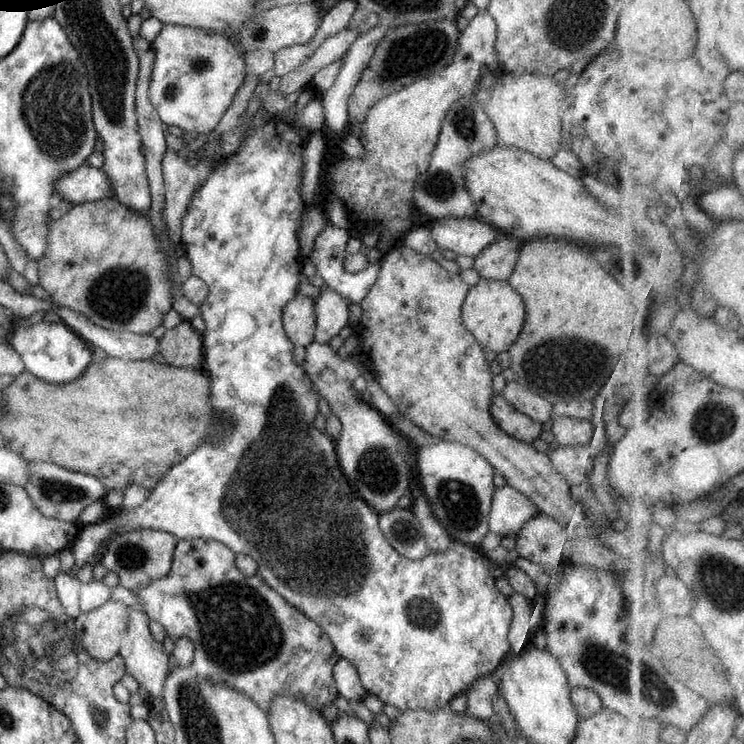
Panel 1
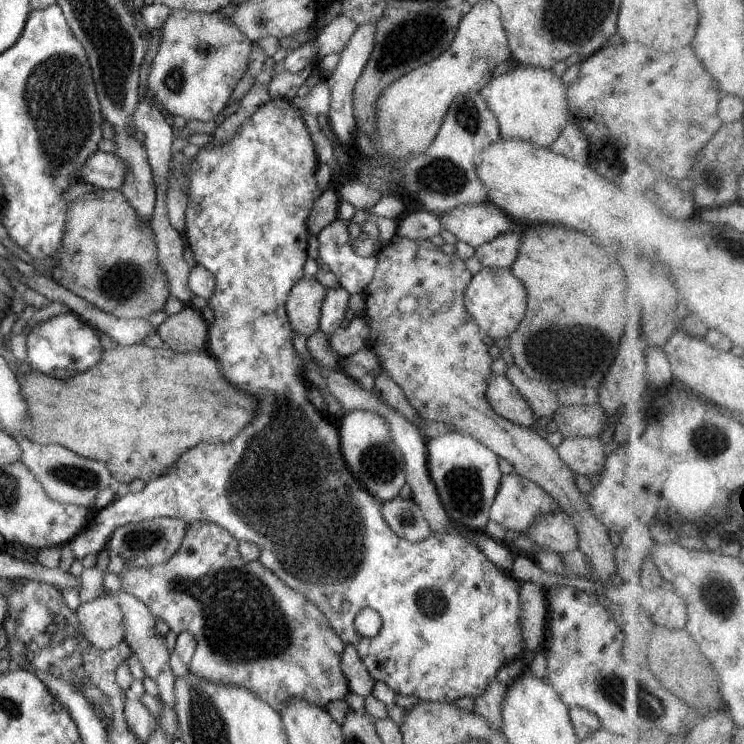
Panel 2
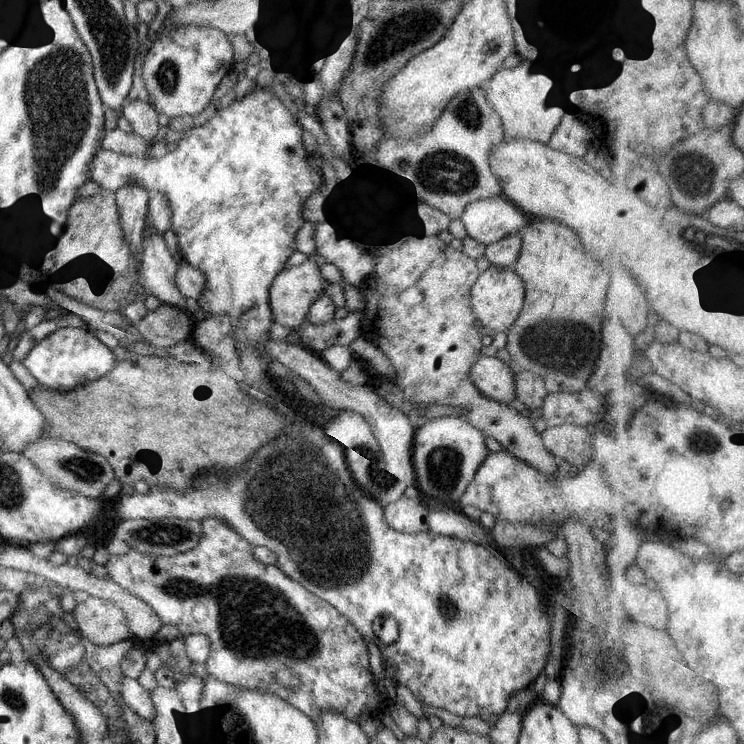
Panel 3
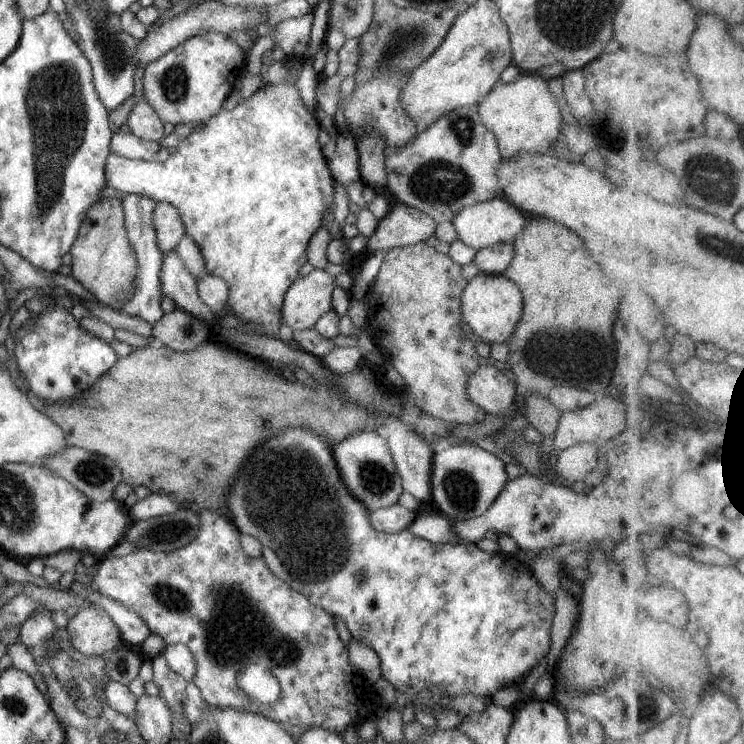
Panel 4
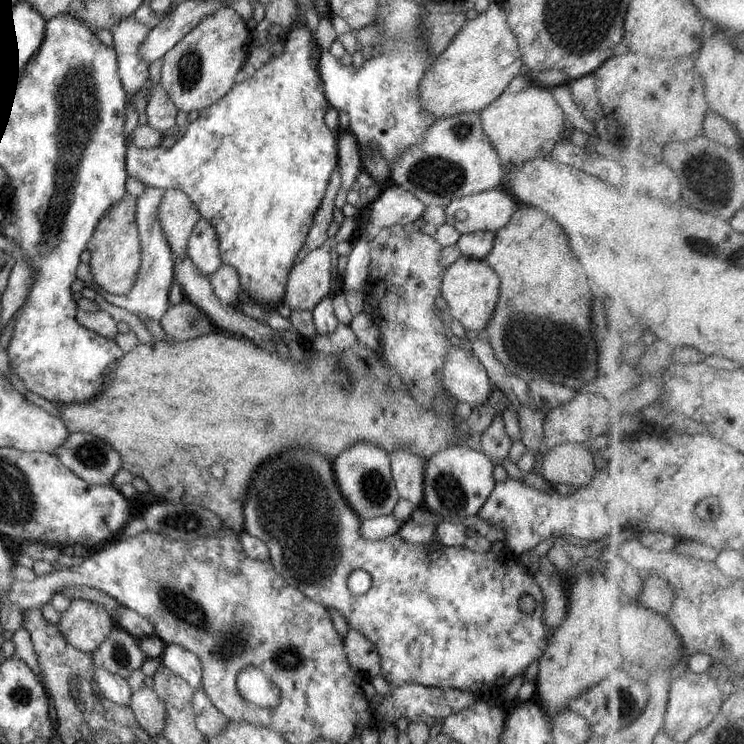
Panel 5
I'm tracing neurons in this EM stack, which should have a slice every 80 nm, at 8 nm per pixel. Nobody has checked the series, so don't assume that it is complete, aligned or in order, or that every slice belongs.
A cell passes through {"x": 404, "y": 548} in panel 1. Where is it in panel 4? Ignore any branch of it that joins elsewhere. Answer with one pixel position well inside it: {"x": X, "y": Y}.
{"x": 395, "y": 520}

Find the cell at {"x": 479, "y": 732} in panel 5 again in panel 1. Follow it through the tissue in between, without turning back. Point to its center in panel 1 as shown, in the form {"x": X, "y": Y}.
{"x": 481, "y": 697}

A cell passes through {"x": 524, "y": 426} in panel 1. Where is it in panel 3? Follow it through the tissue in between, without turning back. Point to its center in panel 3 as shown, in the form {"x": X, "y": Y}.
{"x": 494, "y": 378}

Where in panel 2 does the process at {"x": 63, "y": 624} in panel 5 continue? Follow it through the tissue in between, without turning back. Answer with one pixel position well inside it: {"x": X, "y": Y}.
{"x": 102, "y": 624}

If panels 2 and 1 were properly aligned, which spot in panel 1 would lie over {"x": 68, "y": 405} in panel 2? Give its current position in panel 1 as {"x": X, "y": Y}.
{"x": 64, "y": 419}

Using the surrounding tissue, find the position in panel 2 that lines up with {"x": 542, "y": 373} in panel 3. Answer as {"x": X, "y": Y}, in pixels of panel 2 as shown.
{"x": 552, "y": 387}

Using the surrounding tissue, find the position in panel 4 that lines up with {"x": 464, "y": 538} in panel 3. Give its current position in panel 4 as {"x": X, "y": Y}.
{"x": 459, "y": 543}

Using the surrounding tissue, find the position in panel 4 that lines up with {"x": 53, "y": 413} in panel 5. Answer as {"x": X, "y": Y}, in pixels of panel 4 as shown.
{"x": 60, "y": 427}

